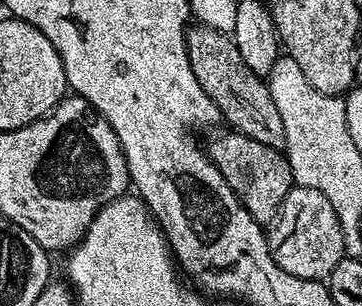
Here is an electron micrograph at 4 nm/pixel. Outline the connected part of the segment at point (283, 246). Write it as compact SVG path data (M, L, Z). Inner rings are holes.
M295 186L290 190L273 230L273 261L282 270L287 270L287 274L295 274L295 278L328 281L331 270L335 270L335 266L346 257L345 239L335 206L331 206L325 195L314 188Z

